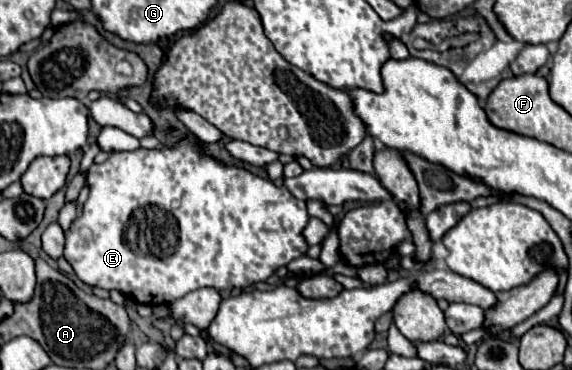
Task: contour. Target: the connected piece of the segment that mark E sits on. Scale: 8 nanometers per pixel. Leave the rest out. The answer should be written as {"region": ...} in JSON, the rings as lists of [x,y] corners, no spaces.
{"region":[[[187,133],[185,137],[181,137],[177,141],[175,147],[163,147],[163,149],[135,149],[131,153],[119,153],[119,155],[111,155],[105,163],[91,167],[87,173],[87,181],[89,181],[89,197],[83,205],[81,215],[73,221],[73,225],[69,227],[69,231],[65,233],[65,259],[71,263],[71,267],[75,269],[77,277],[87,283],[87,285],[97,285],[101,289],[117,289],[123,295],[133,297],[133,301],[143,303],[143,305],[169,305],[175,299],[185,297],[187,293],[201,289],[201,287],[213,287],[217,291],[223,289],[247,289],[255,283],[267,281],[279,267],[291,263],[295,257],[301,257],[307,253],[309,245],[303,237],[303,229],[309,223],[309,213],[307,213],[307,205],[305,201],[295,199],[293,195],[289,195],[289,189],[285,185],[277,187],[269,177],[261,177],[255,175],[251,171],[247,171],[245,167],[237,167],[237,165],[225,165],[223,161],[207,155],[203,151],[203,145],[191,135]]]}

